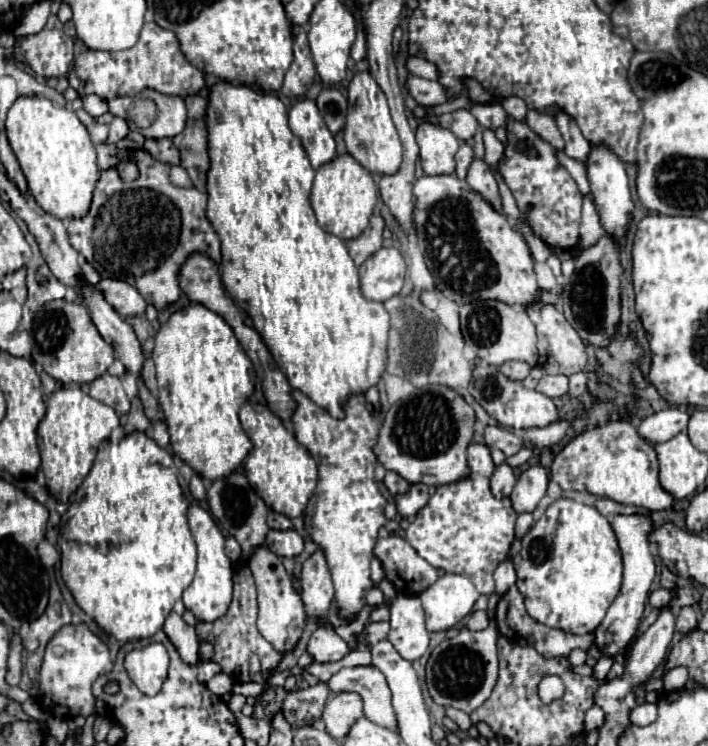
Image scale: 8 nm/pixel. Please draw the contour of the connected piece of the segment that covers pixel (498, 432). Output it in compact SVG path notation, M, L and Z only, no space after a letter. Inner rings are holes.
M486 426L484 438L486 438L486 444L490 448L502 450L506 454L506 458L514 456L522 448L522 438L518 434L514 434L512 430L502 428L502 426Z

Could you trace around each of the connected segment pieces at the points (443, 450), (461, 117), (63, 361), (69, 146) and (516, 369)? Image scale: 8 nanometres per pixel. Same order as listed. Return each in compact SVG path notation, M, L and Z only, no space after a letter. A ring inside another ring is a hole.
M424 386L416 390L406 400L400 400L388 408L382 420L382 428L378 434L378 442L374 446L376 460L396 474L400 474L410 484L426 484L426 486L442 486L460 480L468 466L466 466L466 448L472 442L474 436L474 410L464 402L460 394L456 394L452 388L446 386Z
M456 110L450 114L442 114L438 122L442 128L448 128L450 132L454 132L458 140L470 140L478 128L478 120L474 120L474 116L468 110Z
M68 300L46 302L34 316L32 362L40 364L60 384L84 384L102 376L114 362L114 350L96 330L84 304Z
M20 96L8 110L6 134L28 180L28 188L44 212L58 216L58 220L82 218L90 212L92 192L98 182L96 150L86 126L72 110L60 108L48 98Z
M512 360L512 362L506 362L500 366L500 372L506 374L510 380L524 380L530 374L530 370L532 370L530 364L518 362L518 360Z

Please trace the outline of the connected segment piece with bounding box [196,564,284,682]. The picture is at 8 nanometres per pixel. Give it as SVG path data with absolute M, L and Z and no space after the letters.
M244 564L238 566L234 572L234 596L228 606L228 612L214 622L204 622L204 620L196 622L198 640L210 642L214 646L214 656L210 660L220 664L222 672L236 678L236 682L266 682L272 670L276 670L276 666L284 658L282 652L276 652L274 646L258 634L256 612L258 612L256 586L250 568Z

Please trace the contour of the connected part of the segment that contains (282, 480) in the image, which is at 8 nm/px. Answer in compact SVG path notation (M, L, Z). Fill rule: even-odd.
M248 402L240 410L240 422L244 432L252 442L252 452L246 458L244 470L254 492L266 502L266 506L278 514L288 516L290 520L304 514L310 496L316 490L318 464L314 458L298 444L294 432L284 426L284 422L272 414L264 404Z

